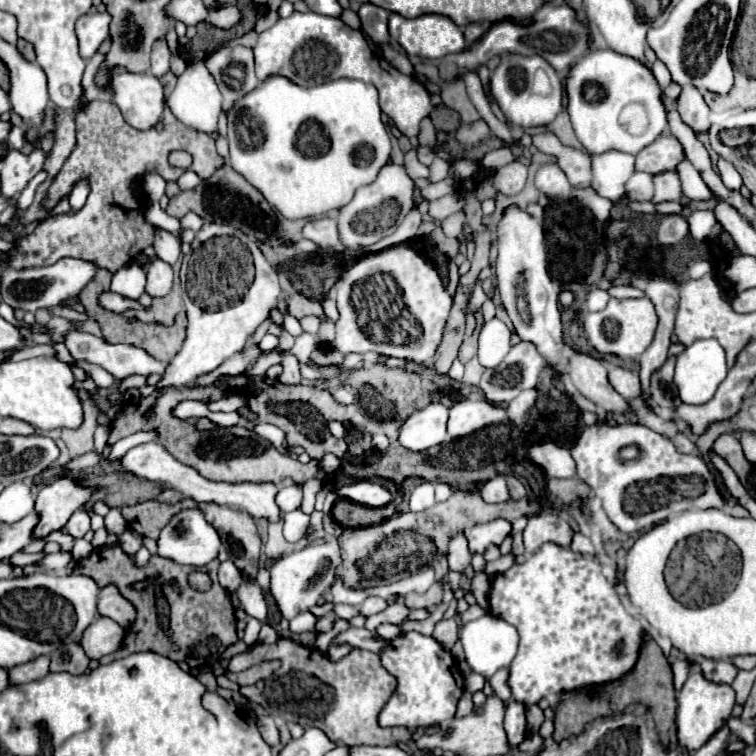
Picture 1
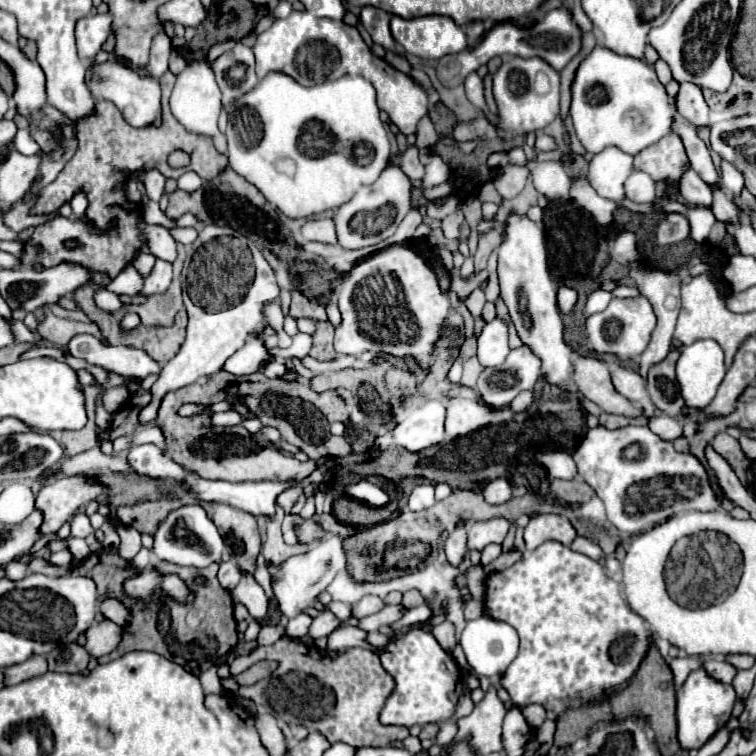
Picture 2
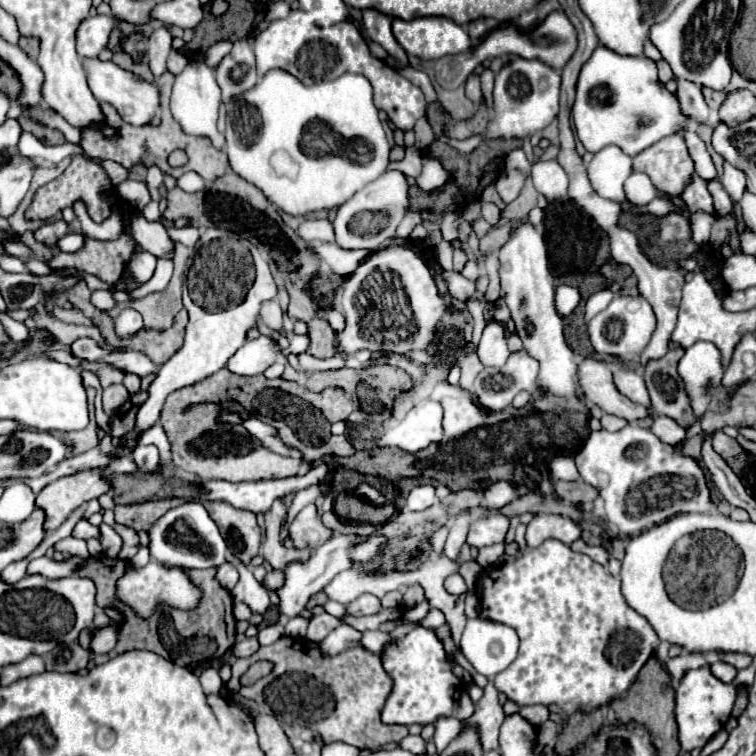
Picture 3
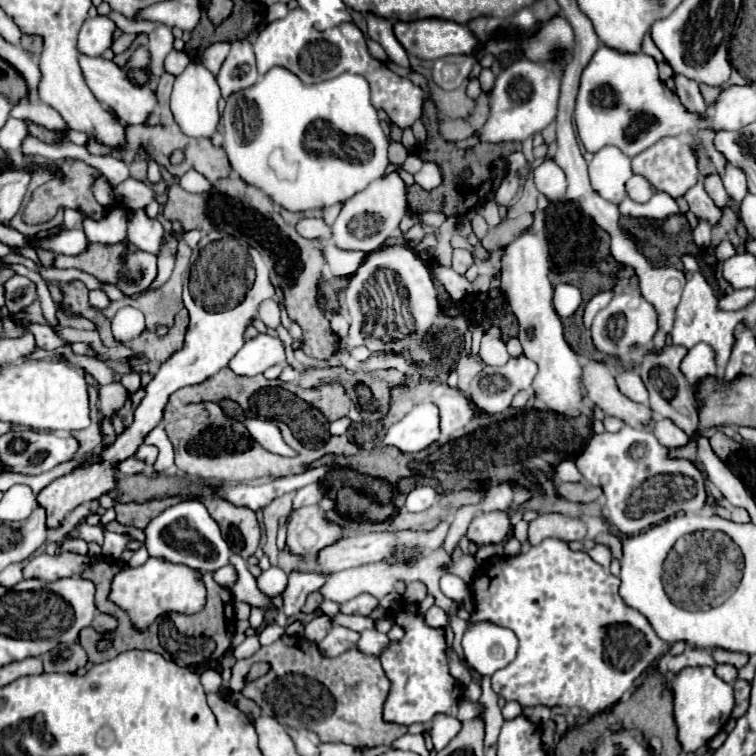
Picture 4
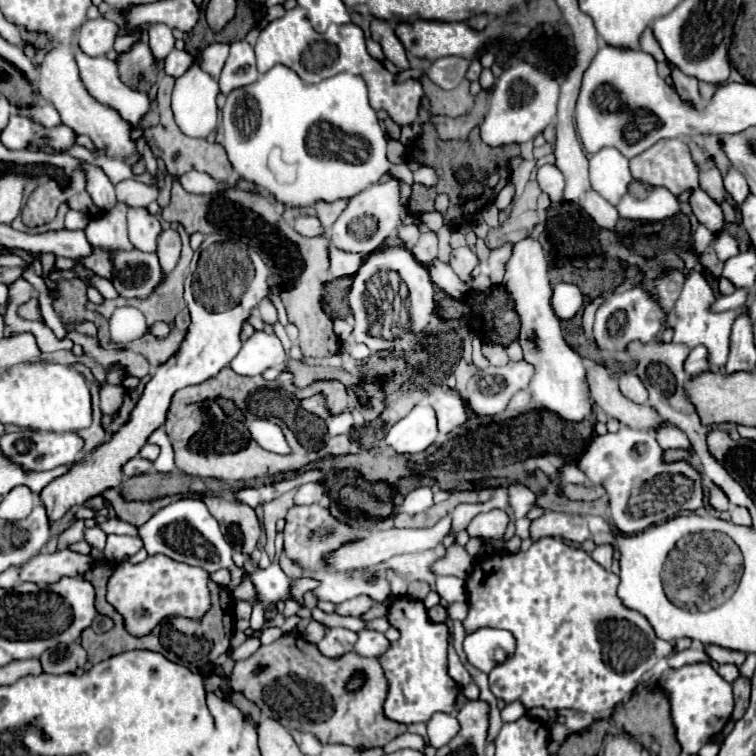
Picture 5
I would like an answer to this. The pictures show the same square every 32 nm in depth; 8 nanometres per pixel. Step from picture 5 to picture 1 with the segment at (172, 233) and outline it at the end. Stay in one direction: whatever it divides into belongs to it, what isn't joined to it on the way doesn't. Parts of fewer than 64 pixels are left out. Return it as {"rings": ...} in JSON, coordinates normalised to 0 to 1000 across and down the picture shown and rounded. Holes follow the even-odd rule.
{"rings":[[[212,341],[204,344],[201,354],[196,357],[196,370],[193,370],[193,389],[198,392],[220,392],[230,376],[230,362],[228,352],[214,347]]]}

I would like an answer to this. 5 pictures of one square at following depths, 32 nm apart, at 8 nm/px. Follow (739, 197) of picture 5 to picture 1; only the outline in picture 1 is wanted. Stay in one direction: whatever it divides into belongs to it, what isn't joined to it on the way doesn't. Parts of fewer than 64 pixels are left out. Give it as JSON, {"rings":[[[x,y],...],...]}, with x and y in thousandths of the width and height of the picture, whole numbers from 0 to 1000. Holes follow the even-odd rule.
{"rings":[[[958,209],[950,212],[950,225],[952,225],[952,235],[955,235],[958,246],[960,246],[963,251],[976,254],[979,246],[981,246],[981,233],[976,230],[976,225],[974,225],[963,212],[958,212]]]}

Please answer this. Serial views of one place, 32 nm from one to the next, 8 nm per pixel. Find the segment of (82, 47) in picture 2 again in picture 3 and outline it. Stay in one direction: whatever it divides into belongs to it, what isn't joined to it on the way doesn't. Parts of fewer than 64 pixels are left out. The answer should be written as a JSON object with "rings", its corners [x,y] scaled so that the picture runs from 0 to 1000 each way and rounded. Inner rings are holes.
{"rings":[[[130,19],[124,24],[114,24],[103,37],[103,71],[108,77],[130,74],[143,61],[143,50],[151,34],[153,29],[148,21]]]}

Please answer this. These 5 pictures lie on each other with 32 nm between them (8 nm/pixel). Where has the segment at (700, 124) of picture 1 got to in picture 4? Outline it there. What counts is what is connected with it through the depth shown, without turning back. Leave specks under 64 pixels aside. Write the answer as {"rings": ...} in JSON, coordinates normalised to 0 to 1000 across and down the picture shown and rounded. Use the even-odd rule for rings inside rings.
{"rings":[[[892,98],[892,108],[894,108],[894,124],[907,143],[915,143],[915,148],[926,148],[926,151],[931,151],[937,146],[929,124],[923,119],[923,111],[918,106],[913,106],[902,98]]]}

